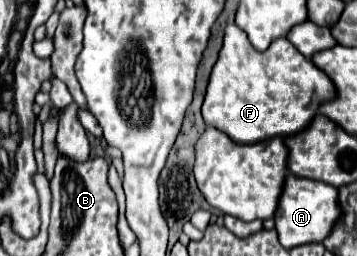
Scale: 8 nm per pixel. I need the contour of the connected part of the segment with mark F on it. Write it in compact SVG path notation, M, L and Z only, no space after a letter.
M228 25L224 47L212 69L202 117L210 127L222 129L238 143L258 143L272 137L290 137L310 125L318 107L336 95L330 77L288 41L274 41L270 49L256 51L238 25Z

